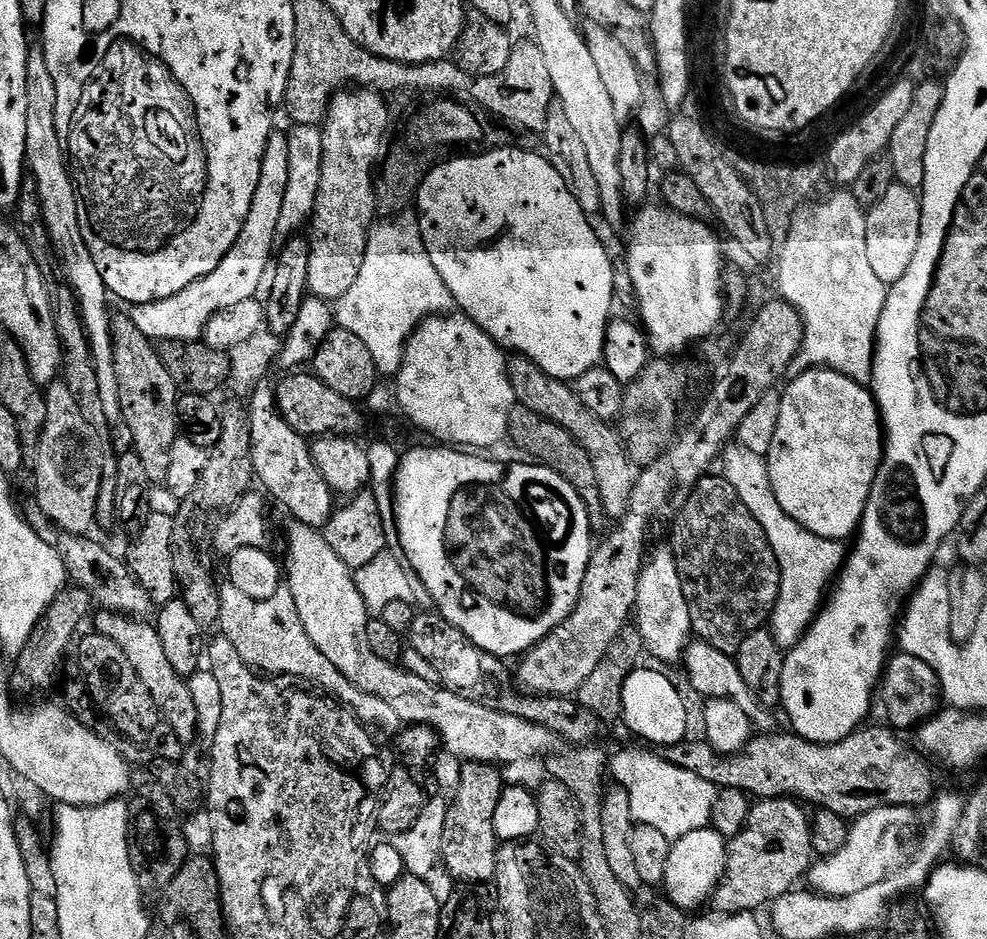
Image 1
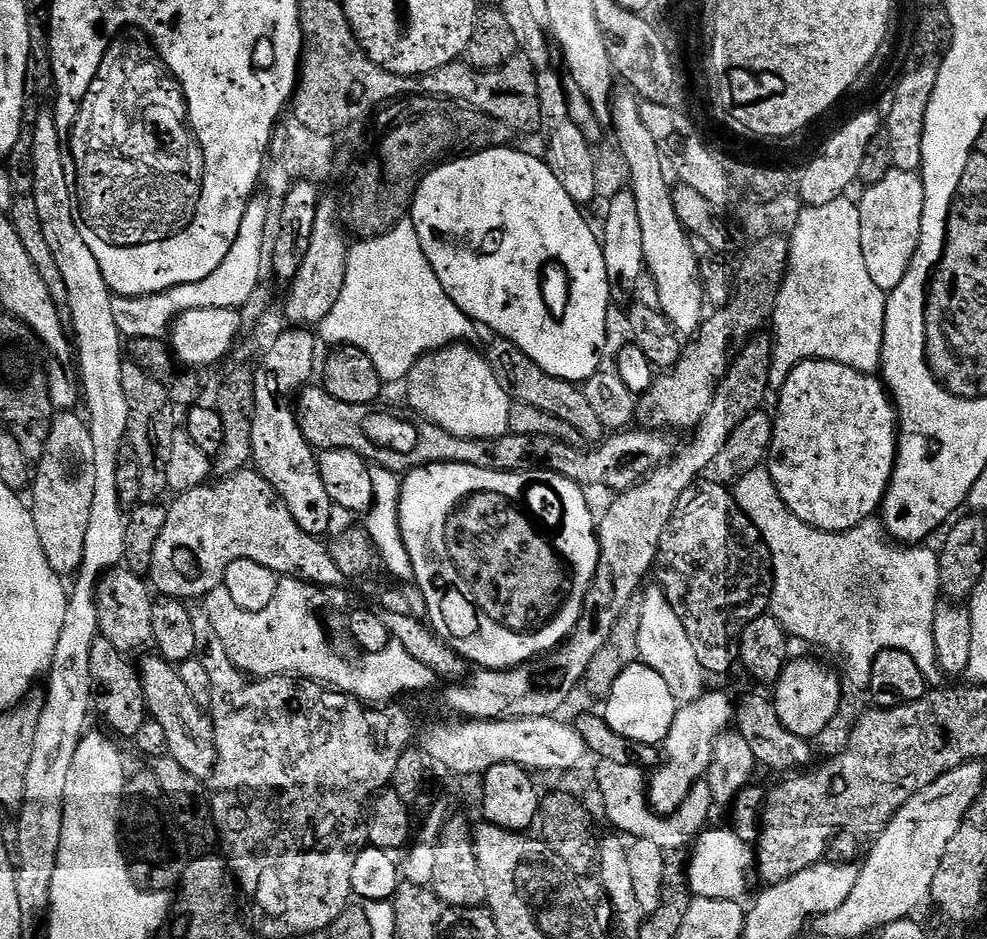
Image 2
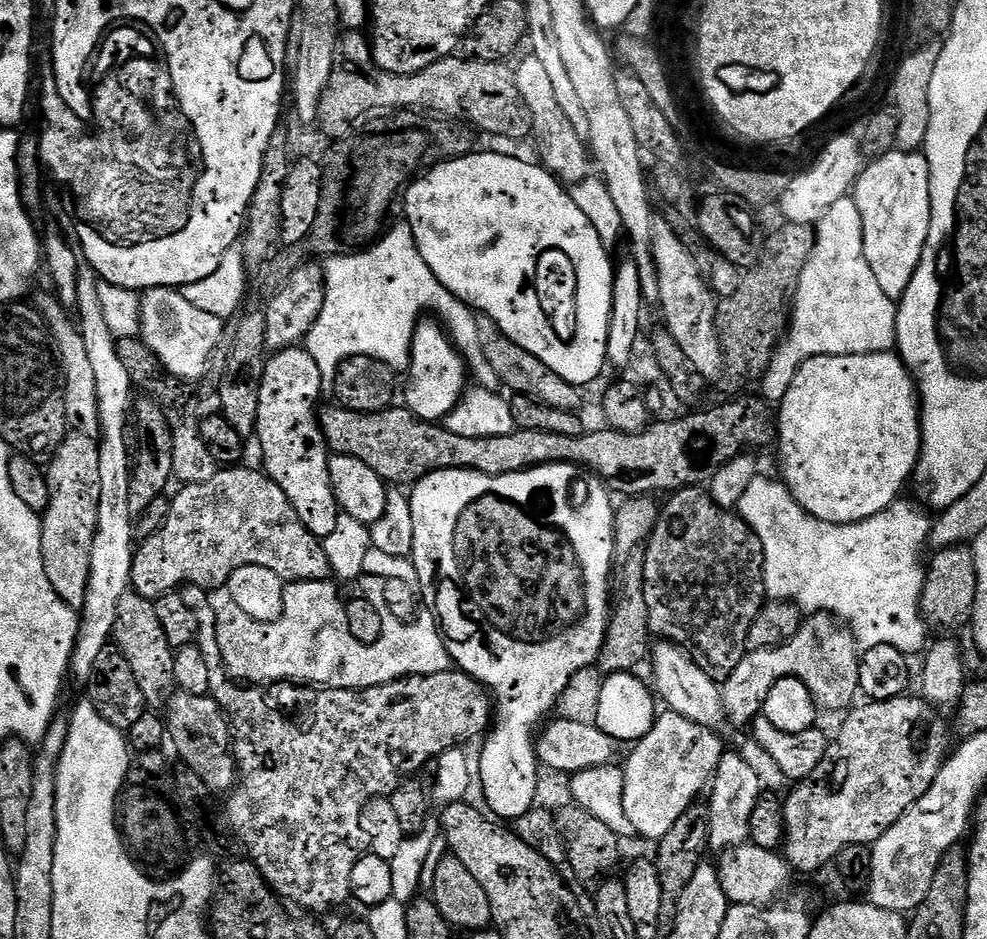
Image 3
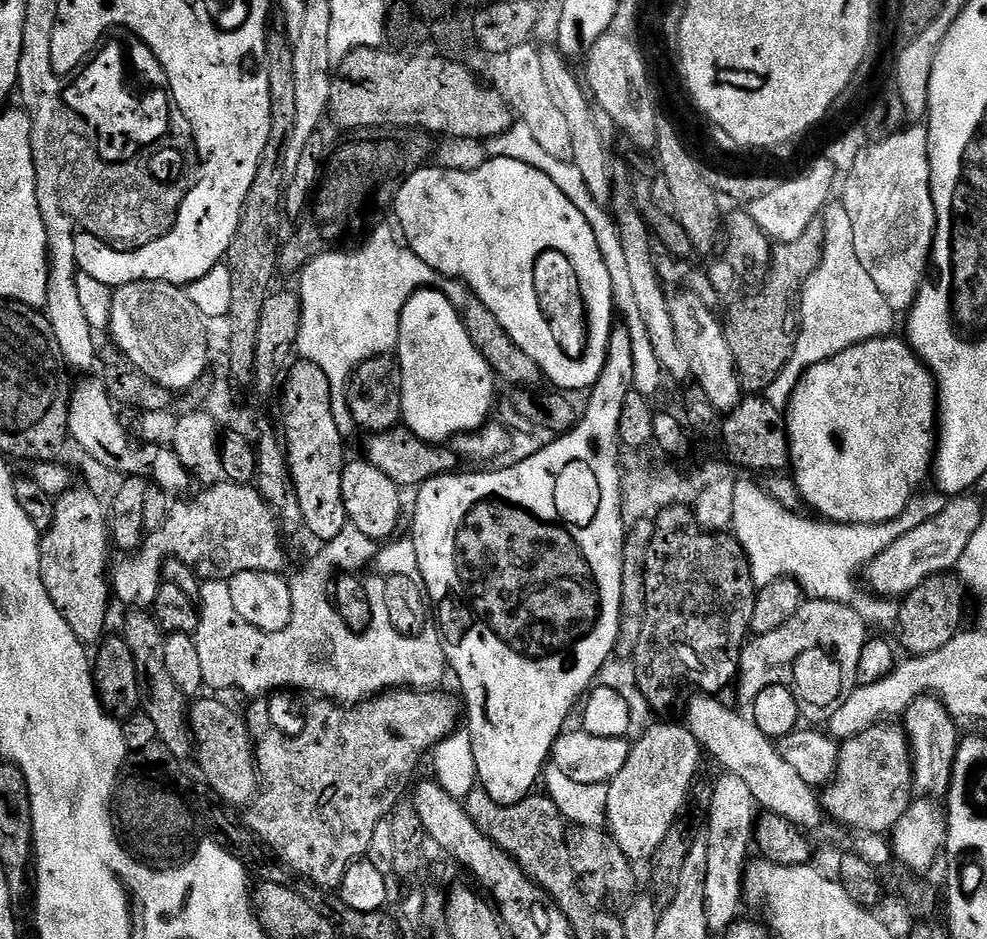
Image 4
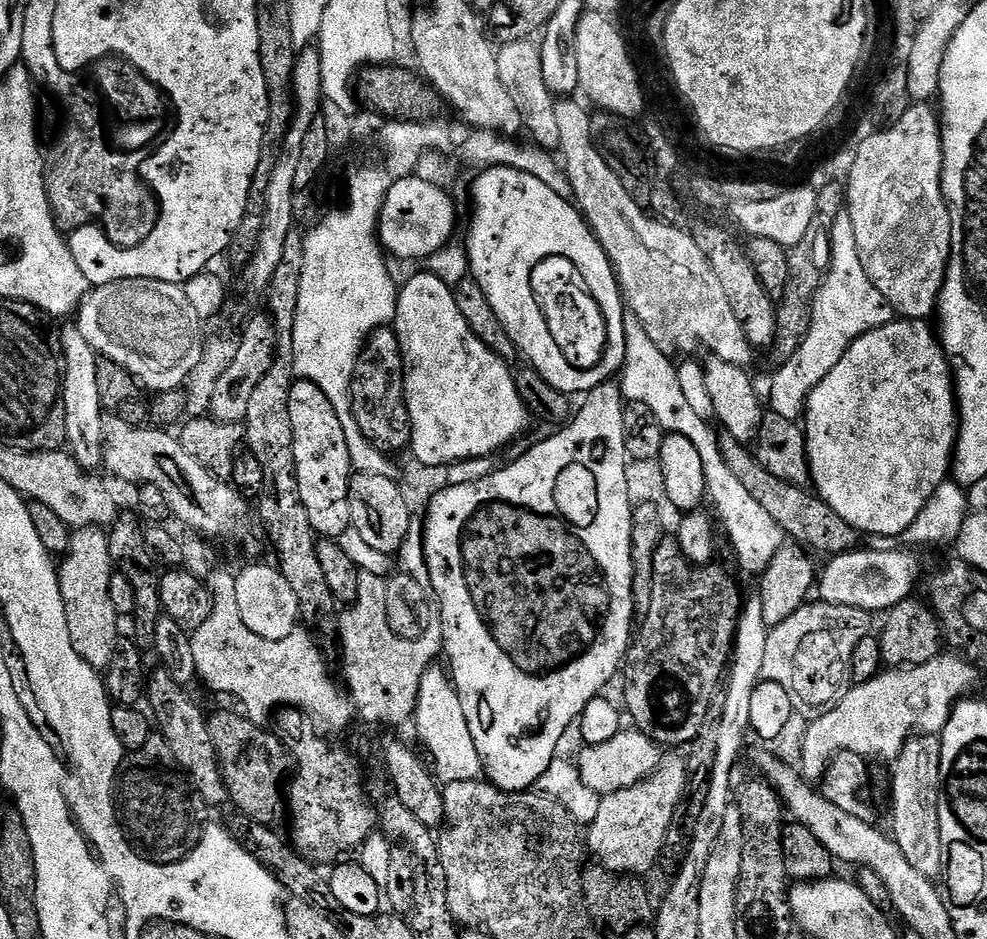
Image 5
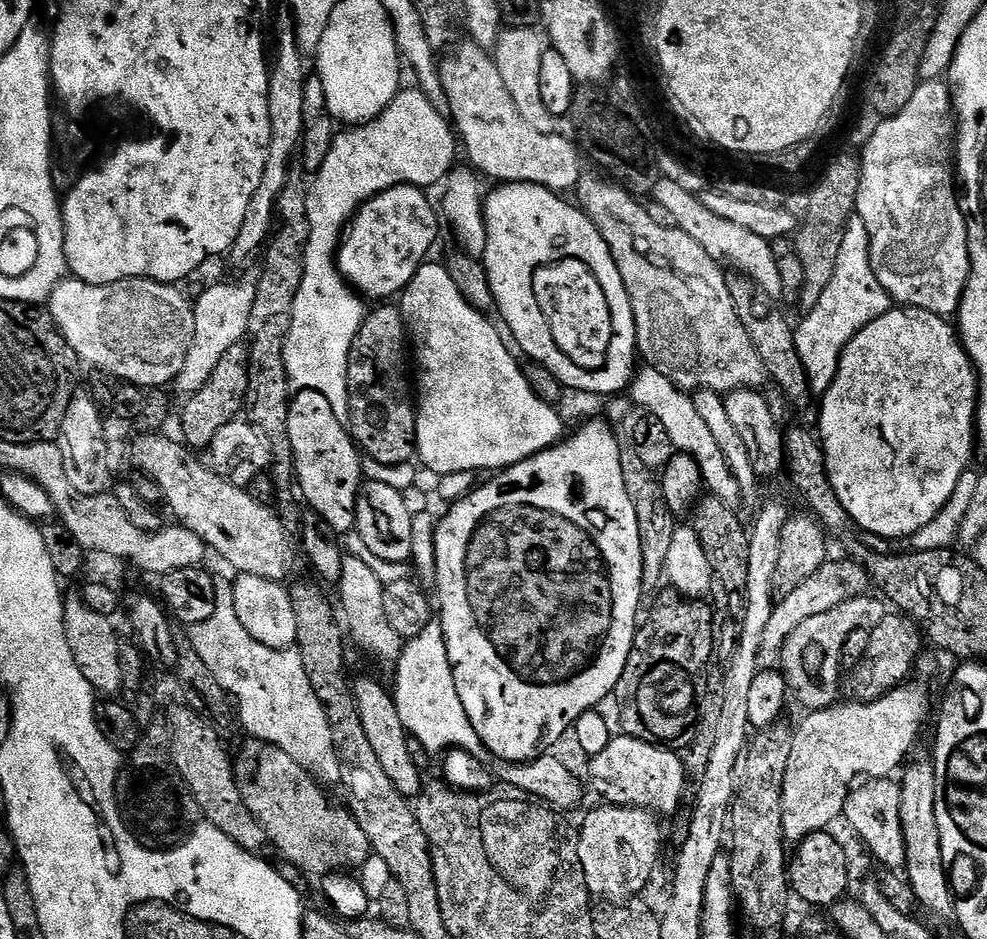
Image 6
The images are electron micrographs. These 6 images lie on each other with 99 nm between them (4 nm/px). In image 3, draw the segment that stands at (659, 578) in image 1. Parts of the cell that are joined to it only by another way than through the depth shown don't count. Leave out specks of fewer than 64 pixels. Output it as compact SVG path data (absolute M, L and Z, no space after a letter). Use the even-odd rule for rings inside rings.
M660 642L657 648L655 645L651 649L650 664L651 660L652 672L656 675L655 691L658 696L660 691L659 699L668 703L665 704L667 711L677 712L682 718L709 730L716 730L720 723L725 723L726 713L721 685L710 679L683 648L671 642Z

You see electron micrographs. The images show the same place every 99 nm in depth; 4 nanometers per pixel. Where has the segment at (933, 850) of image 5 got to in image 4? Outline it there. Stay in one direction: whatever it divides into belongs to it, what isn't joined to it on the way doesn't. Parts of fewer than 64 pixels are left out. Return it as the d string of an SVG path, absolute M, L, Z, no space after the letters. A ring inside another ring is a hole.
M931 694L917 697L915 704L905 712L904 729L910 741L914 787L919 795L922 793L941 797L947 793L960 741L960 733L958 734L955 724L957 723L949 715L945 705Z

